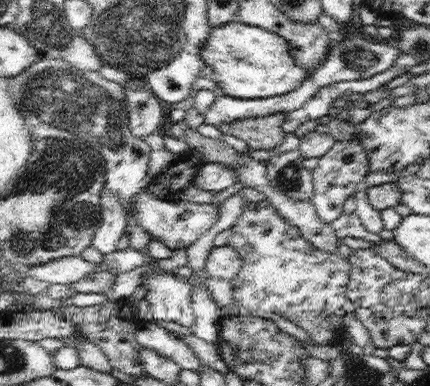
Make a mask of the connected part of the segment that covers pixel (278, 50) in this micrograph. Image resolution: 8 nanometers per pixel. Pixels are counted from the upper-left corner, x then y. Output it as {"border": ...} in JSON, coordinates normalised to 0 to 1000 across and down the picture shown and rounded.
{"border":[[[563,52],[500,70],[491,98],[463,140],[488,166],[505,194],[505,215],[528,246],[565,256],[621,256],[630,249],[667,246],[705,225],[723,187],[705,176],[684,148],[677,111],[644,83],[579,65]]]}

